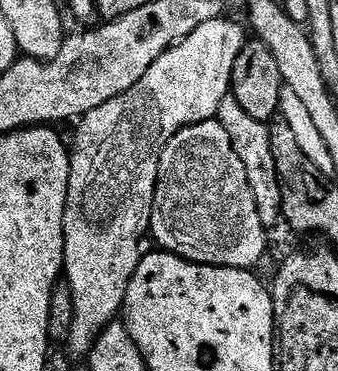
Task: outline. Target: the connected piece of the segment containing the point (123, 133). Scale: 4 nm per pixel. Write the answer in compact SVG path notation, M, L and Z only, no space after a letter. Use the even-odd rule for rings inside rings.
M223 17L202 24L190 32L190 36L158 56L150 72L146 72L134 88L122 96L114 96L114 100L106 100L106 104L79 119L76 143L70 146L70 184L64 209L63 277L74 296L74 324L66 349L72 354L88 355L104 327L121 317L130 280L142 257L140 241L144 234L146 238L152 225L158 164L166 144L182 128L213 121L218 104L229 97L234 64L244 50L246 35L243 25L240 27L238 23L228 21Z

